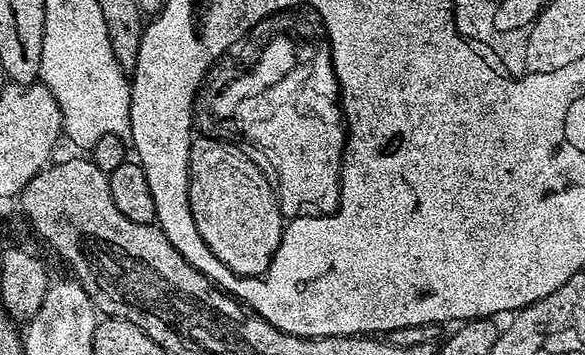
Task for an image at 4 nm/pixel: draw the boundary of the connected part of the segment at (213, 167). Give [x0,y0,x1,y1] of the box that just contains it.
[190,134,284,276]

